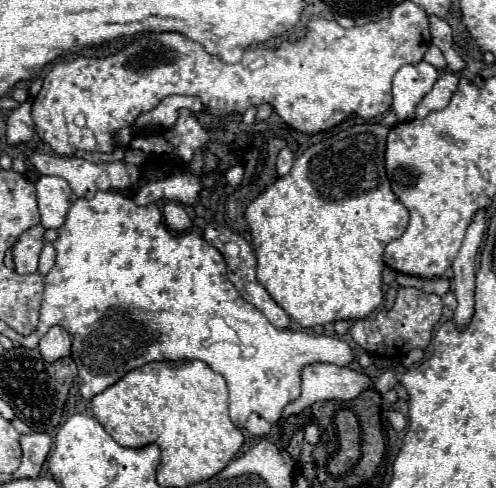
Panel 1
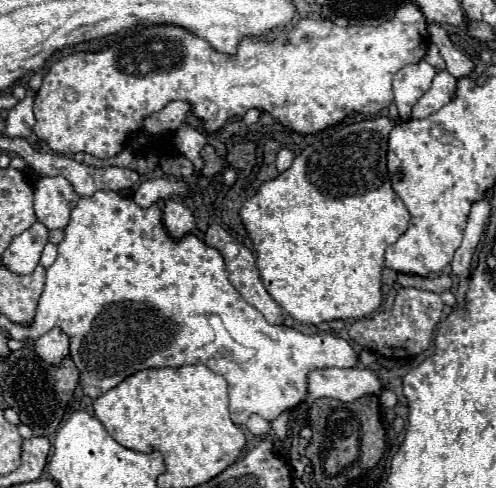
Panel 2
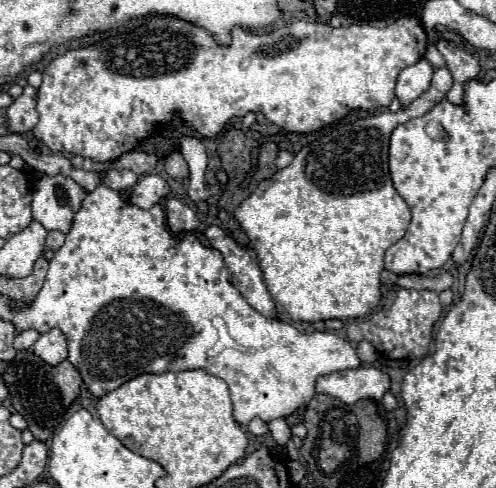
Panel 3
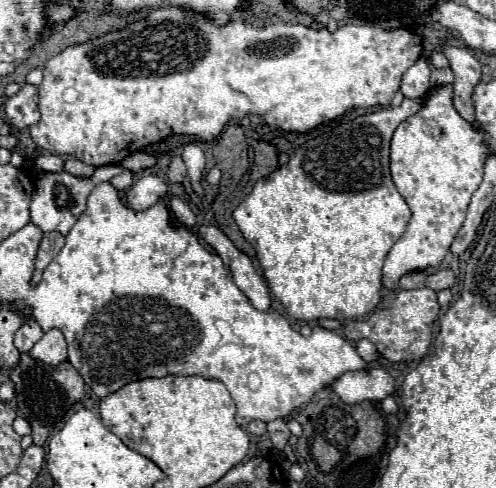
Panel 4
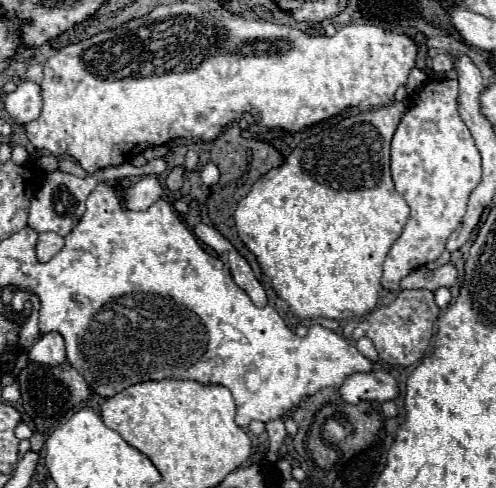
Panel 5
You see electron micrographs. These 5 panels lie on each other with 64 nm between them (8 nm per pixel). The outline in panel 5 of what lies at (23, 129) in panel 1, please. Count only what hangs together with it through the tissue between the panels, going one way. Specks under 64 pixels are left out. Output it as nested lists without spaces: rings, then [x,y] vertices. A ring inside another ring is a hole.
[[[30,80],[18,84],[18,88],[12,94],[6,94],[4,106],[16,124],[28,124],[28,122],[36,120],[42,110],[40,86]]]

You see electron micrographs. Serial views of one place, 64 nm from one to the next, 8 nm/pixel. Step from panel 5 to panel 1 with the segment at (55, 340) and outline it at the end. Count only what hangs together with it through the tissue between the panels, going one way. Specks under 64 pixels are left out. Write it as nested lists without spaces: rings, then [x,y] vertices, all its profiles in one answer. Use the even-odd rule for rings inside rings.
[[[52,326],[48,330],[48,334],[40,340],[38,350],[48,362],[56,362],[58,358],[70,356],[70,346],[72,346],[70,334],[66,330],[62,330],[60,326]]]

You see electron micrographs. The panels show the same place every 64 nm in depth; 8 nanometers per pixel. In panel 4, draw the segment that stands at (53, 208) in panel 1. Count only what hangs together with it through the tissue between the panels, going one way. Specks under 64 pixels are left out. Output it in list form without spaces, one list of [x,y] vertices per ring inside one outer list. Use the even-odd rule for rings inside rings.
[[[100,166],[96,168],[94,176],[90,178],[78,178],[78,176],[72,176],[68,172],[58,172],[58,174],[44,174],[40,180],[38,180],[38,186],[36,186],[36,192],[32,196],[32,202],[30,202],[30,218],[32,222],[42,228],[44,232],[60,232],[60,234],[66,234],[74,222],[78,220],[78,216],[86,210],[86,198],[88,194],[92,192],[92,188],[100,182],[108,182],[112,176],[120,174],[124,168],[122,166]]]

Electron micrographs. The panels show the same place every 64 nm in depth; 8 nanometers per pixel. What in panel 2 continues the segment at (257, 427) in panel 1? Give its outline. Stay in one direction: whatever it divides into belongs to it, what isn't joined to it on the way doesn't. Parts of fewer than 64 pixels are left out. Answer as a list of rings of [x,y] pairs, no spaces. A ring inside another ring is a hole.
[[[250,416],[250,420],[246,422],[246,428],[254,434],[254,436],[262,436],[270,430],[270,422],[266,422],[264,418],[260,416]]]

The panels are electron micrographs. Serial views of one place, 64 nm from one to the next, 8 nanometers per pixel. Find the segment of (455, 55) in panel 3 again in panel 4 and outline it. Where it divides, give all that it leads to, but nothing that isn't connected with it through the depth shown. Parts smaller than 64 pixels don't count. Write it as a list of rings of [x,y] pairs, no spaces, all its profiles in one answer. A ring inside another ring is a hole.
[[[442,46],[444,56],[450,62],[454,72],[454,108],[460,112],[462,118],[474,120],[474,104],[472,104],[472,90],[480,82],[480,62],[466,50],[454,46]]]

